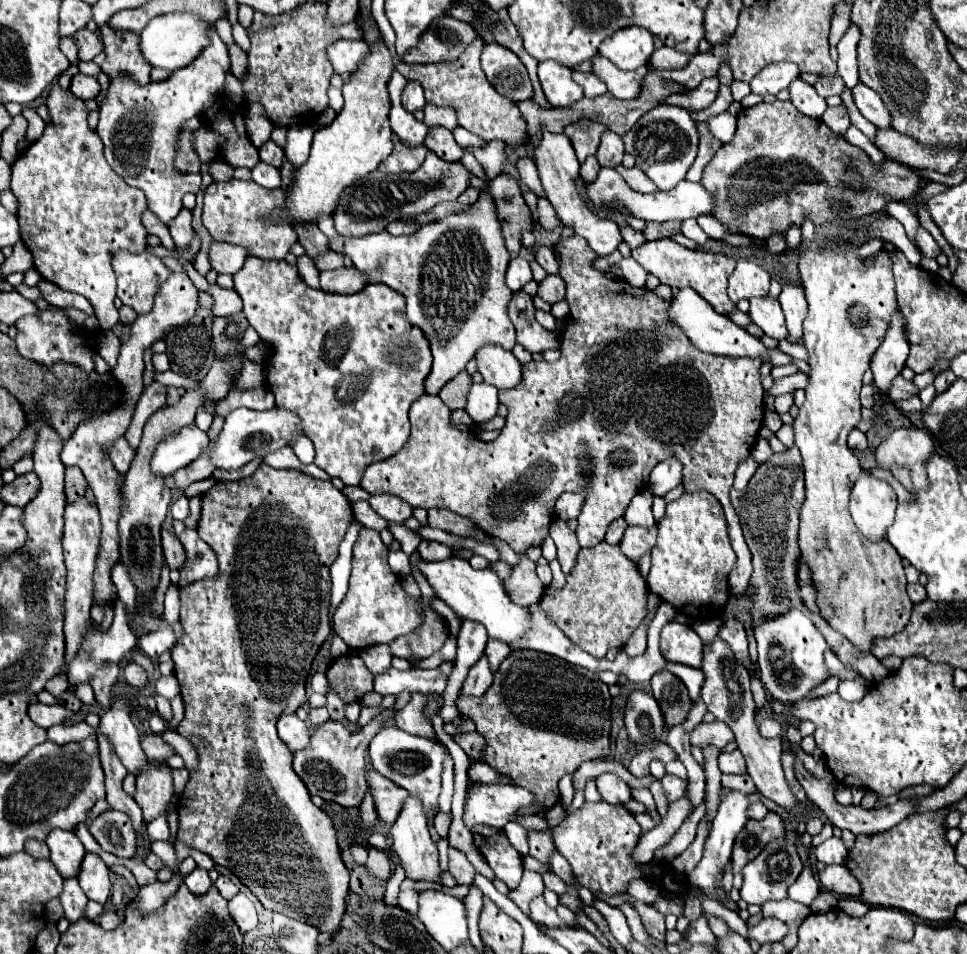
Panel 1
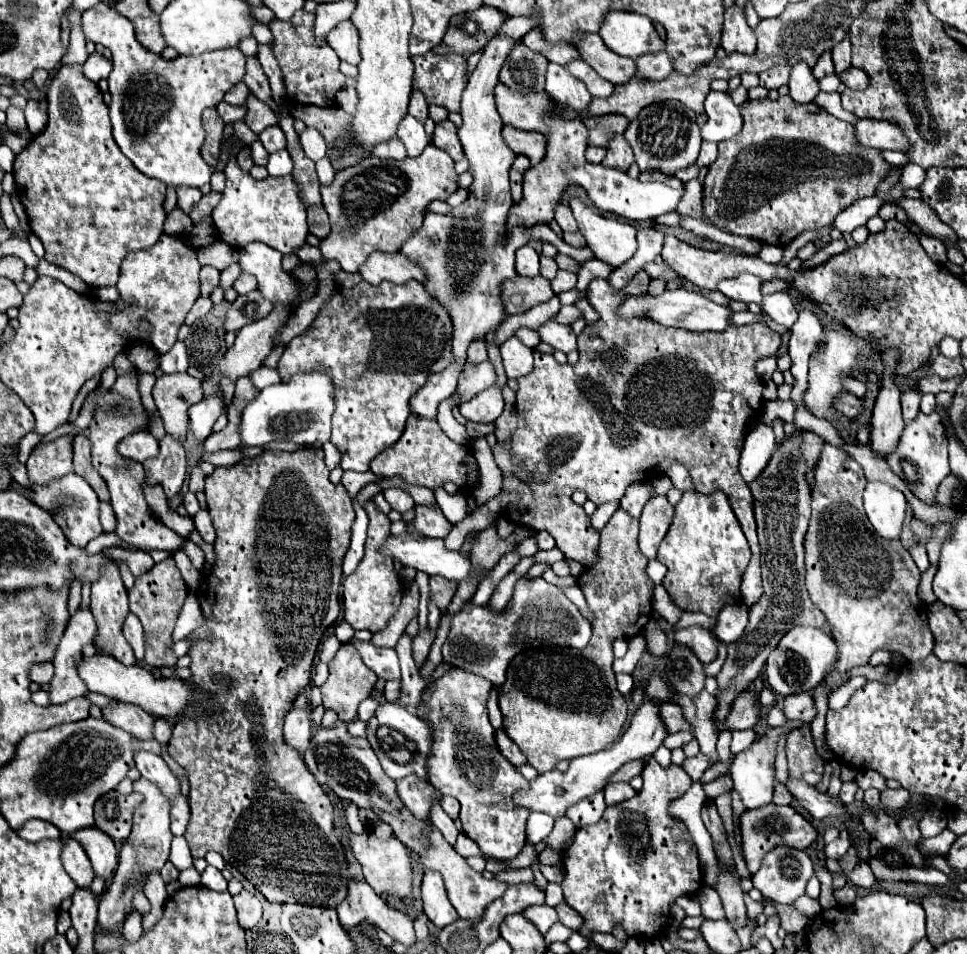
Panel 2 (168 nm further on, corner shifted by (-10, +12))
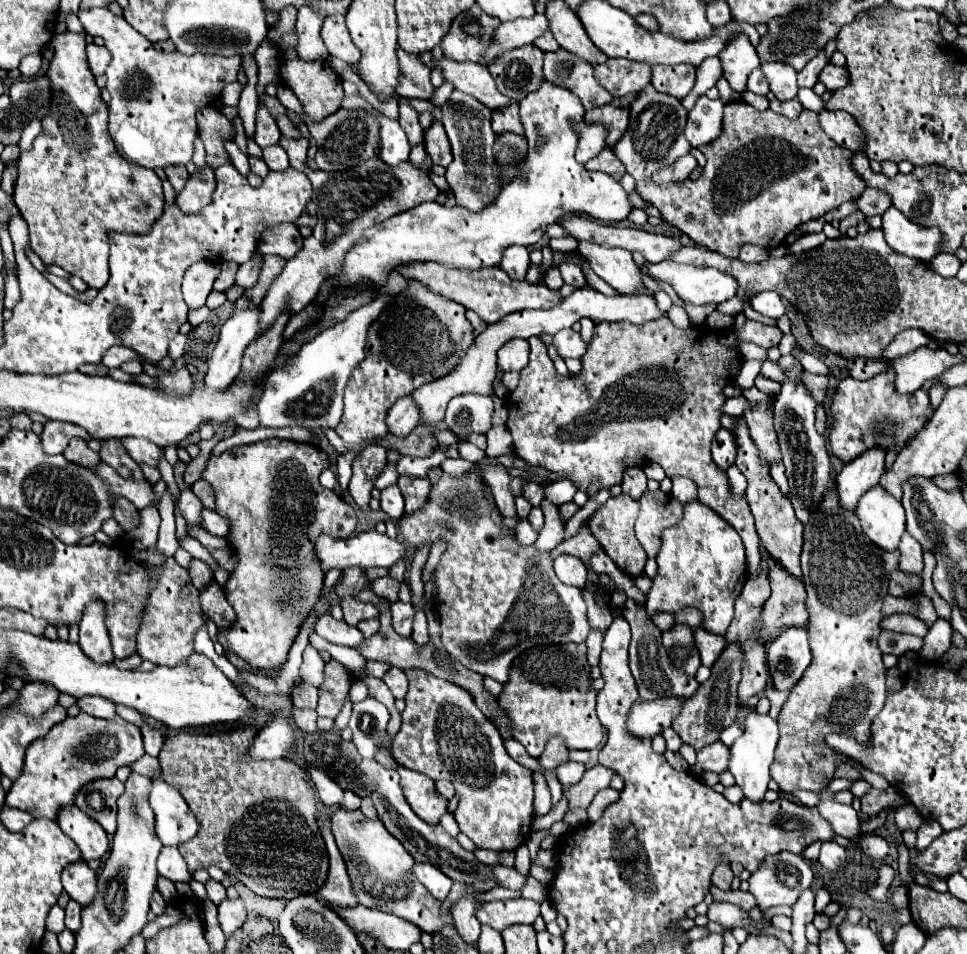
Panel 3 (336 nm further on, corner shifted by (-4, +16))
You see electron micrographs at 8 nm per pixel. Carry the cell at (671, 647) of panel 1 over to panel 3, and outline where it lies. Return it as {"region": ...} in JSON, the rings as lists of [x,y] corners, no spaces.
{"region":[[[695,628],[695,640],[697,640],[697,650],[701,654],[701,664],[703,666],[713,666],[713,662],[719,658],[719,654],[723,652],[723,648],[727,646],[725,644],[725,638],[723,636],[717,636],[717,634],[711,634],[707,632],[705,628]]]}

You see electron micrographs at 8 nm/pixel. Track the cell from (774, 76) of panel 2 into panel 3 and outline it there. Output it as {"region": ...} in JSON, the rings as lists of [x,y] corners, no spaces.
{"region":[[[753,70],[749,80],[747,80],[747,90],[759,96],[767,96],[769,94],[769,86],[765,84],[765,76],[761,76],[761,70]]]}

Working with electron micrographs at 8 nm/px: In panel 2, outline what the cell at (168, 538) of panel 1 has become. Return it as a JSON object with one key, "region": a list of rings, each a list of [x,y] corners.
{"region":[[[187,540],[187,542],[183,544],[183,548],[181,548],[181,550],[191,558],[193,566],[195,566],[197,570],[205,566],[205,554],[203,554],[203,550],[201,550],[197,544],[193,544],[191,540]]]}

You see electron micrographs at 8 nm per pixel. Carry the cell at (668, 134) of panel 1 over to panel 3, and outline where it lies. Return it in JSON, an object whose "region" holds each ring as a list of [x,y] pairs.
{"region":[[[653,86],[643,88],[631,104],[631,120],[625,136],[613,146],[613,154],[623,162],[627,174],[635,178],[635,182],[649,180],[657,170],[671,166],[677,158],[689,154],[691,144],[685,140],[685,122],[687,110],[673,96],[655,92]]]}

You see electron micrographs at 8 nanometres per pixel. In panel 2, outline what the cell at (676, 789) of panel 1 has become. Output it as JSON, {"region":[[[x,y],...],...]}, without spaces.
{"region":[[[699,754],[699,756],[695,756],[695,758],[687,758],[683,764],[683,770],[691,776],[691,780],[699,780],[701,778],[701,774],[707,770],[707,768],[711,768],[711,764],[707,764],[707,758],[703,756],[703,754]]]}

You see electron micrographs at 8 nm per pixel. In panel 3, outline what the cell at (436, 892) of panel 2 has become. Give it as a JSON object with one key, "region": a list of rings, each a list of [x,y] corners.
{"region":[[[417,862],[413,866],[413,874],[416,878],[421,880],[421,884],[437,898],[437,900],[445,900],[451,886],[453,886],[453,880],[449,876],[445,876],[437,866],[433,864],[425,864],[425,862]]]}

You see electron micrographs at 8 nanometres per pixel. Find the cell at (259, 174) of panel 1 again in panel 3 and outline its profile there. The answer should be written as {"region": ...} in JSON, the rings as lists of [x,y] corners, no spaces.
{"region":[[[279,144],[267,146],[267,148],[263,150],[263,160],[265,160],[265,164],[269,166],[269,170],[285,170],[285,168],[289,168],[287,152],[281,150]]]}

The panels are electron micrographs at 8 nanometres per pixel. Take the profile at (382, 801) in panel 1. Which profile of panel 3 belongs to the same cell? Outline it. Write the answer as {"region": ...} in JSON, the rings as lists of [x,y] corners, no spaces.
{"region":[[[401,766],[397,768],[397,772],[401,776],[401,788],[405,792],[405,798],[413,812],[429,824],[439,824],[439,818],[449,810],[447,800],[437,792],[435,782],[421,772],[413,772]]]}

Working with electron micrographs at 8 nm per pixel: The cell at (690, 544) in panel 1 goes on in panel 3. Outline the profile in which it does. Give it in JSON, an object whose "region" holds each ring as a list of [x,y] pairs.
{"region":[[[701,502],[685,506],[685,516],[661,536],[663,546],[657,554],[659,572],[653,578],[653,588],[647,596],[649,616],[655,610],[677,612],[693,606],[703,614],[703,628],[713,634],[725,634],[733,620],[733,604],[747,580],[745,546],[733,526],[729,526],[717,512],[705,508]]]}

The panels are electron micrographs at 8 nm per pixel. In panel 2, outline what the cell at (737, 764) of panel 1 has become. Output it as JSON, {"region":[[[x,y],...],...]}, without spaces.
{"region":[[[743,730],[743,732],[733,732],[733,742],[731,742],[731,752],[739,754],[743,750],[747,750],[755,740],[755,732],[753,730]]]}

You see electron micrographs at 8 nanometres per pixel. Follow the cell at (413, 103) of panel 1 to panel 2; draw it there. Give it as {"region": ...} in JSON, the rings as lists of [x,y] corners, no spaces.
{"region":[[[413,90],[411,92],[411,102],[409,102],[409,114],[419,118],[419,120],[427,120],[427,100],[425,100],[425,94],[419,92],[419,90]]]}

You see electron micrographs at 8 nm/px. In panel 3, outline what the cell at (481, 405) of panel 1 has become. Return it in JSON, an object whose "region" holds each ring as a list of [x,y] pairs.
{"region":[[[481,394],[455,396],[445,412],[445,426],[459,442],[465,442],[469,434],[487,434],[491,428],[493,398]]]}

